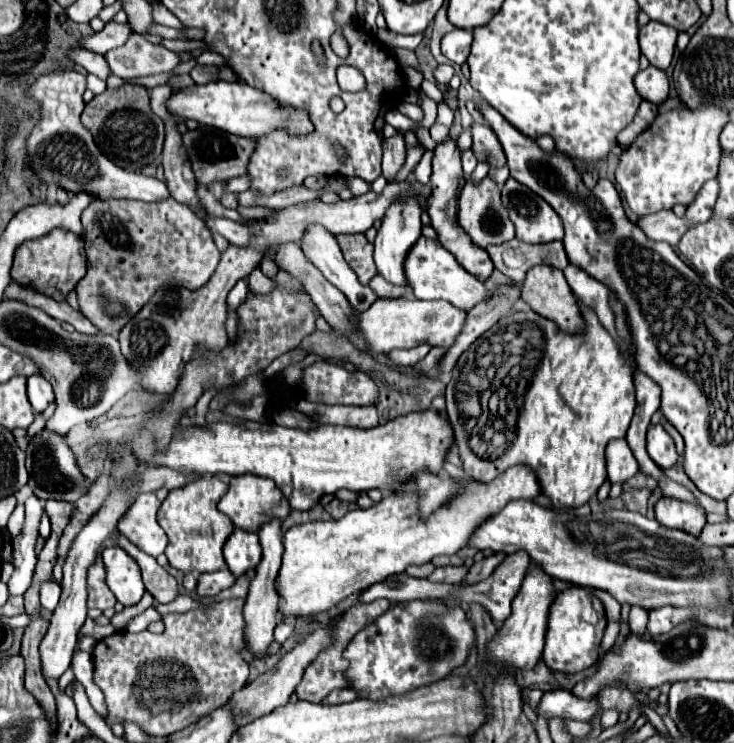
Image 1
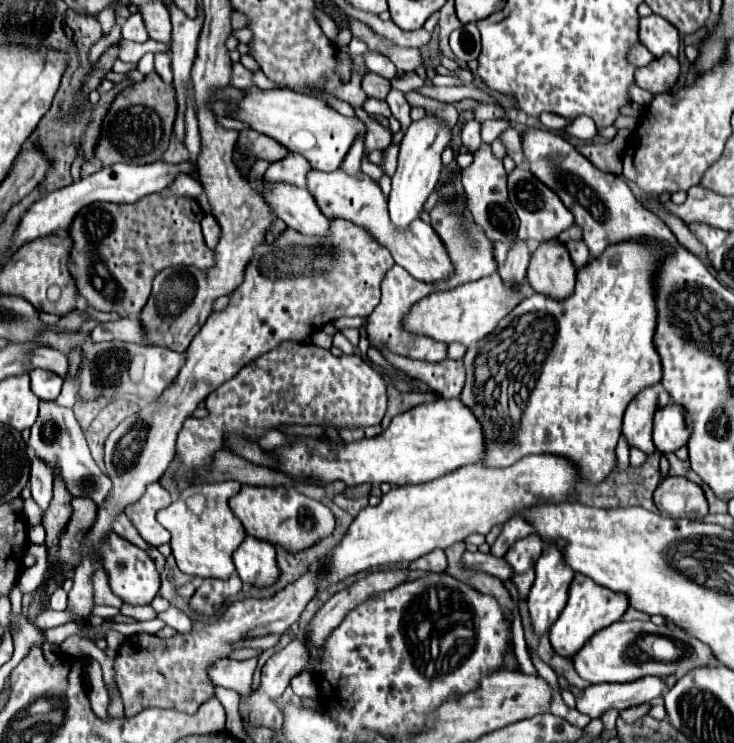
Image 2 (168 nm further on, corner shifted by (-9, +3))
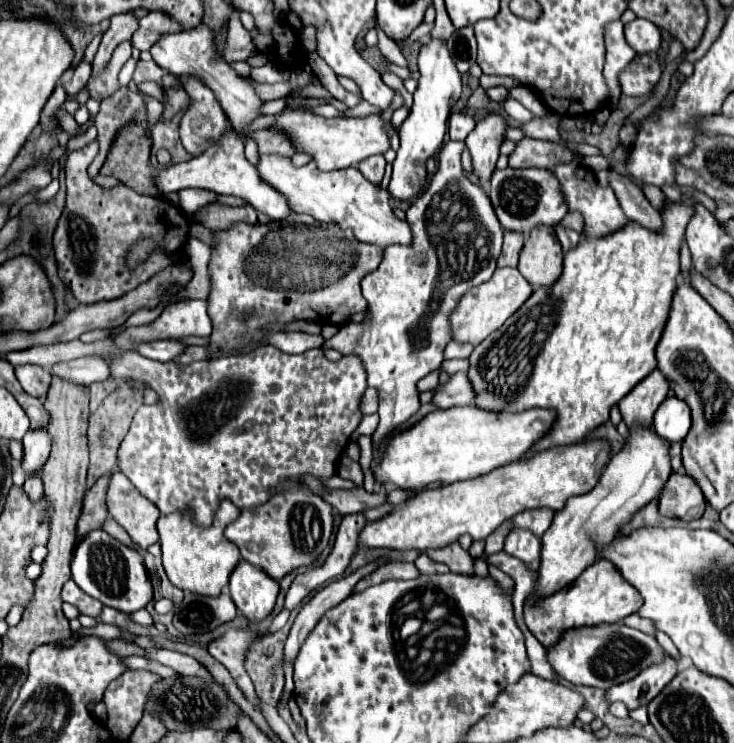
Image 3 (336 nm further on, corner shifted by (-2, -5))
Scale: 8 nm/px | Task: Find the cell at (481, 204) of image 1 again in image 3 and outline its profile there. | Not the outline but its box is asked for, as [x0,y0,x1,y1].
[465,114,507,194]

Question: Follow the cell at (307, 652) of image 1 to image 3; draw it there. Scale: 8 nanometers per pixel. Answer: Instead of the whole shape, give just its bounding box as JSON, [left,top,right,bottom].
[353,562,419,592]

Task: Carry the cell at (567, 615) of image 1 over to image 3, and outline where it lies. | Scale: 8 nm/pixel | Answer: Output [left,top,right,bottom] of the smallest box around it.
[525,562,643,648]

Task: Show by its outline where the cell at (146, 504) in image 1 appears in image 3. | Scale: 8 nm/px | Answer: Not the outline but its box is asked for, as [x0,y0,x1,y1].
[107,470,161,548]

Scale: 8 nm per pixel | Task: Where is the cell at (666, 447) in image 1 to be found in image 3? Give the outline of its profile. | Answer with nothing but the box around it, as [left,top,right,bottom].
[653,398,691,444]

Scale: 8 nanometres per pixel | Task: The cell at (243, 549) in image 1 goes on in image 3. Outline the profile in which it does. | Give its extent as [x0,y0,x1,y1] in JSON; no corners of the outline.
[229,560,279,622]

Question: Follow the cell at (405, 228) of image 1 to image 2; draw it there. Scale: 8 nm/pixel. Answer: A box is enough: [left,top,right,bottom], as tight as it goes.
[388,114,452,228]

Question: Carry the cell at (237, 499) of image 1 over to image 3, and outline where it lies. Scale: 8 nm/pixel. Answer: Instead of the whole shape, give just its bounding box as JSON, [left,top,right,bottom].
[225,488,333,580]

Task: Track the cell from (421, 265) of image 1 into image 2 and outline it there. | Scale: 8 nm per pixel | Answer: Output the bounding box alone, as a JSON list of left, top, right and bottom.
[306,168,452,282]

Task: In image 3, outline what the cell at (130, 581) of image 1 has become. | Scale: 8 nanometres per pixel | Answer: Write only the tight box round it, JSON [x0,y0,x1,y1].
[71,530,153,614]

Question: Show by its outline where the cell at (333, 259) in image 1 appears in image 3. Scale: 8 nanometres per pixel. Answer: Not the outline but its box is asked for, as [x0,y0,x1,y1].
[155,132,291,220]

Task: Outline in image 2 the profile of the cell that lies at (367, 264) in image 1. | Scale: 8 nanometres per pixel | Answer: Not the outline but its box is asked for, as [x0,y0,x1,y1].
[68,218,394,622]

